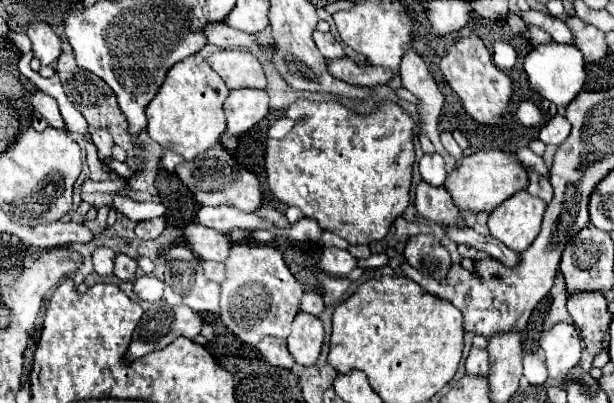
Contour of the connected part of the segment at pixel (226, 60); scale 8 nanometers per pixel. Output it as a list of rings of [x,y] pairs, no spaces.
[[[216,51],[206,61],[224,79],[224,83],[230,89],[268,87],[268,79],[262,69],[262,63],[248,51]]]

